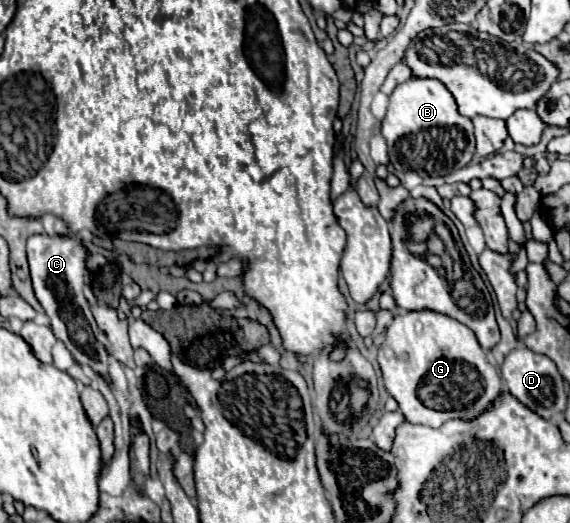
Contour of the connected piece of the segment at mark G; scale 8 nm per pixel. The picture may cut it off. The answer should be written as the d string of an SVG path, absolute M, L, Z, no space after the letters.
M432 310L398 314L380 346L378 362L386 390L412 424L440 428L450 418L476 418L502 394L500 374L486 362L474 332Z

